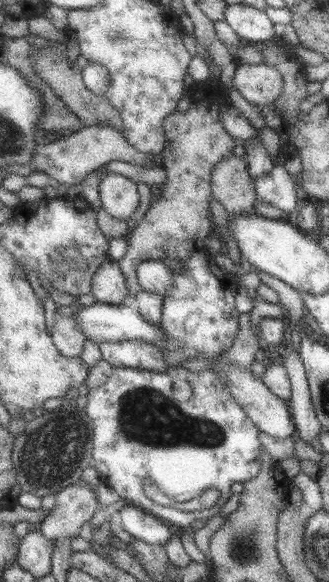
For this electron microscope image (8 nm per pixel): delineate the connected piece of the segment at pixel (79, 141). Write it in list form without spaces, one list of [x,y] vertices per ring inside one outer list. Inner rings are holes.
[[[110,125],[81,127],[77,133],[72,133],[65,140],[37,145],[37,155],[30,161],[30,166],[32,169],[46,173],[52,183],[57,181],[61,184],[73,185],[81,184],[87,174],[110,161],[127,162],[138,166],[149,164],[154,165],[153,167],[163,167],[160,154],[155,157],[142,156],[127,144],[121,133],[113,130]]]

